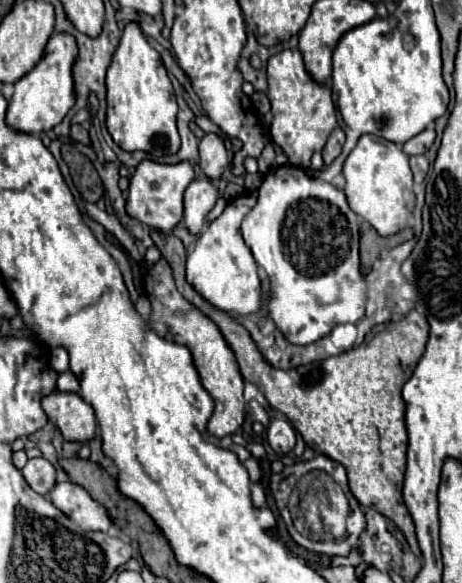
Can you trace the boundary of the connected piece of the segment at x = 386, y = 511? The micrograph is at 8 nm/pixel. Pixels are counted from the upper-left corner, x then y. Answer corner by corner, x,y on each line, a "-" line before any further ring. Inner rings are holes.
160,232
154,238
154,244
172,266
180,294
184,294
188,302
192,302
210,320
214,320
224,334
228,346
236,354
244,380
254,382
256,376
260,388
264,388
268,404
274,410
282,412
294,424
304,442
316,454
322,452
328,458
340,462
348,472
348,484
354,498
362,506
374,508
376,512
394,520
402,530
410,550
420,556
414,524
402,500
408,434
404,426
404,400
400,396
400,390
412,376
412,370
424,352
428,340
426,316
418,310
410,310
402,320
386,322
374,328
366,336
368,342
362,342
348,352
292,370
280,370
264,362
264,356
260,354
256,342
252,342
252,336
248,334
248,330
244,330
244,326
240,326
240,322
214,308
208,300
196,294
196,290
192,290
192,286
184,278
186,250
182,240
174,234

